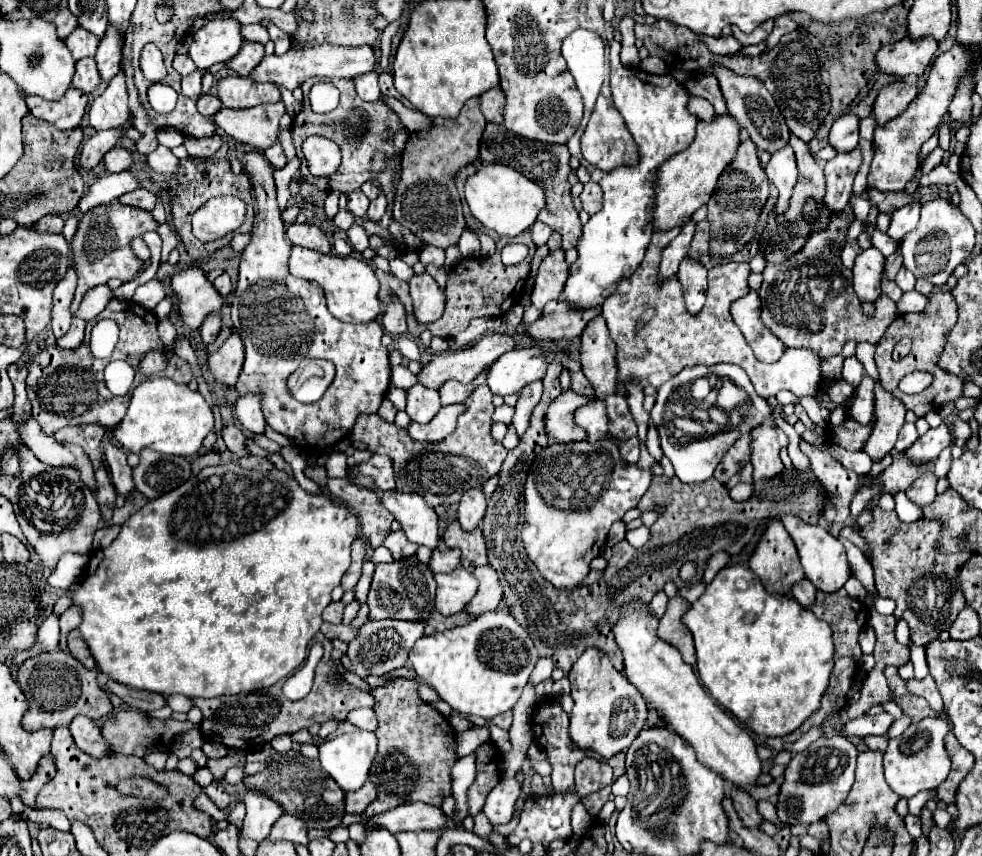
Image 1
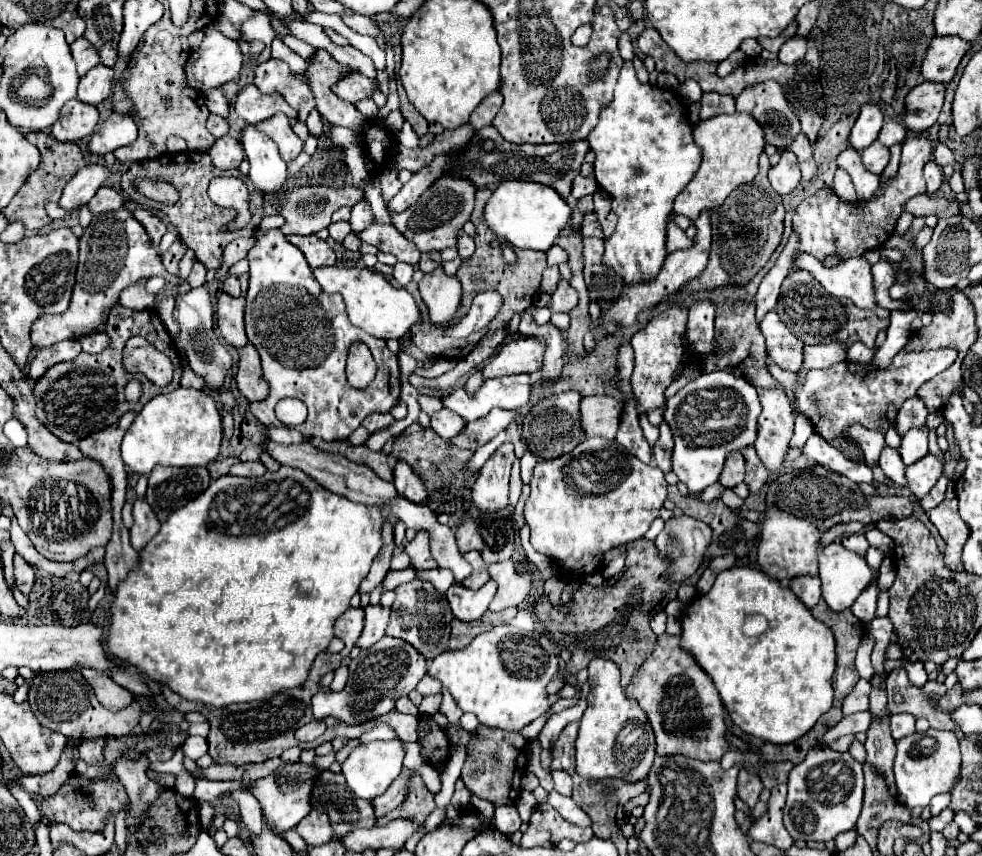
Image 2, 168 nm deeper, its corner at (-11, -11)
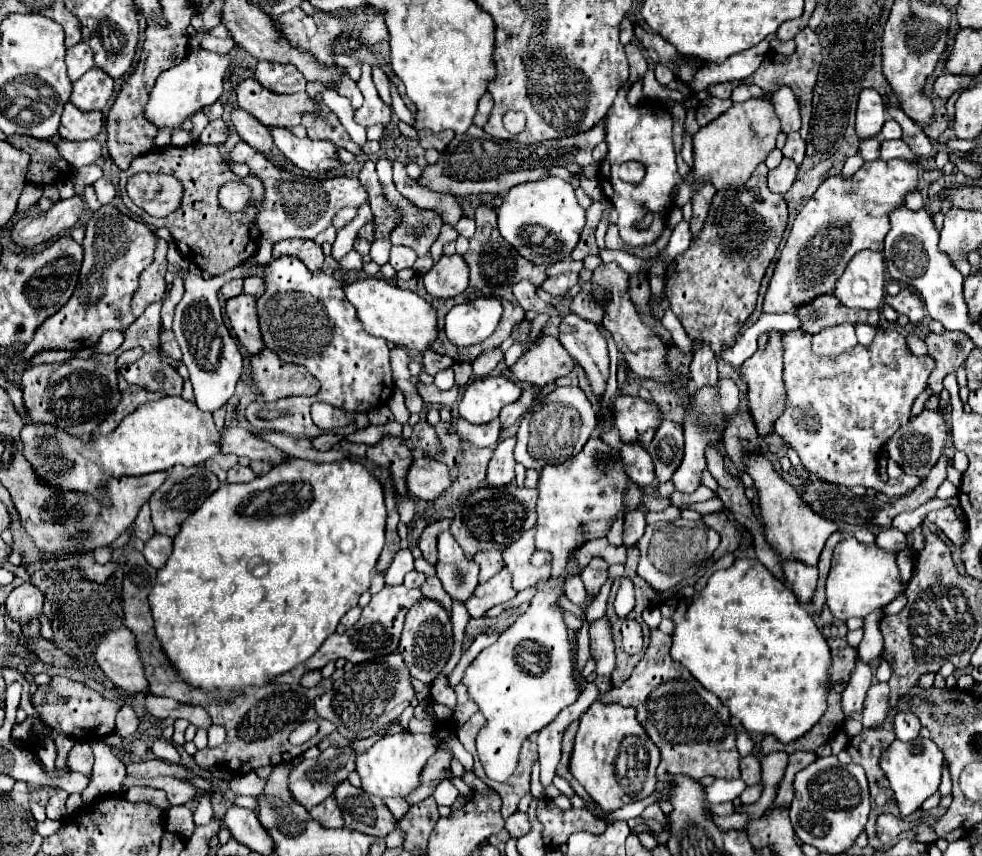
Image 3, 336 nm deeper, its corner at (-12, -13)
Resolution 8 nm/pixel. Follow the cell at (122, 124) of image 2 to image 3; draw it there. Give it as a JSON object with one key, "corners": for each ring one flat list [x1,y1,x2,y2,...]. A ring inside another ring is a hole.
{"corners":[[58,139,56,149,72,167,84,167,92,165,100,157,100,143,96,141,66,141]]}

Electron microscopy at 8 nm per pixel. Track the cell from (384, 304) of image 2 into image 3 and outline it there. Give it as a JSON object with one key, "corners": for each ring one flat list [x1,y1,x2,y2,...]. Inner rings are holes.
{"corners":[[374,277,350,283,344,287,344,291,350,303,356,307,358,317,370,335,382,337,394,343,396,347,406,347,414,351,426,351,436,341,438,337,436,309,418,293,410,289,400,289,384,279,374,279]]}

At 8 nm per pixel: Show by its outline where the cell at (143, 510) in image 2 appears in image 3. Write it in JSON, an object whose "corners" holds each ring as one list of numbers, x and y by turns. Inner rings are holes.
{"corners":[[154,535,144,549,144,557,146,561,154,567,154,569,162,569,168,561,168,557,172,555,172,539,164,537,164,535]]}

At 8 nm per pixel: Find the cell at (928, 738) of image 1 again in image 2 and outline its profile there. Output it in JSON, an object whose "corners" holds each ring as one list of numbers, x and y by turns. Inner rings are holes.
{"corners":[[927,729,925,733,915,733,897,741,895,785,909,809,927,807,935,795,951,793,959,783,959,773,961,773,961,755,959,755,959,741,953,731]]}

